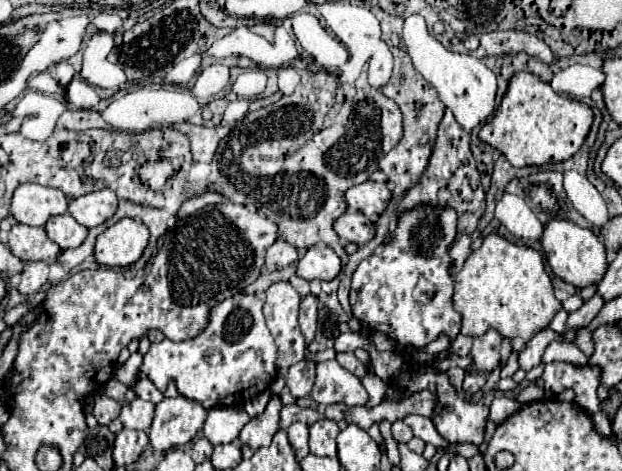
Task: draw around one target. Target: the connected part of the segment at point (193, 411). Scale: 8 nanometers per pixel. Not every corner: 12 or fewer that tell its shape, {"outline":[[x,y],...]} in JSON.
{"outline":[[185,397],[155,405],[149,443],[167,451],[189,443],[207,411]]}

